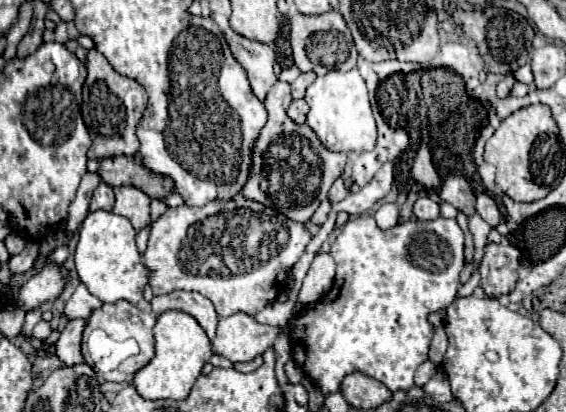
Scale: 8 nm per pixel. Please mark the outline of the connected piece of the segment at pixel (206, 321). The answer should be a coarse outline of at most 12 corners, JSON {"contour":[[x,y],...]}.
{"contour":[[199,292],[153,296],[151,310],[181,310],[215,338],[217,312]]}

